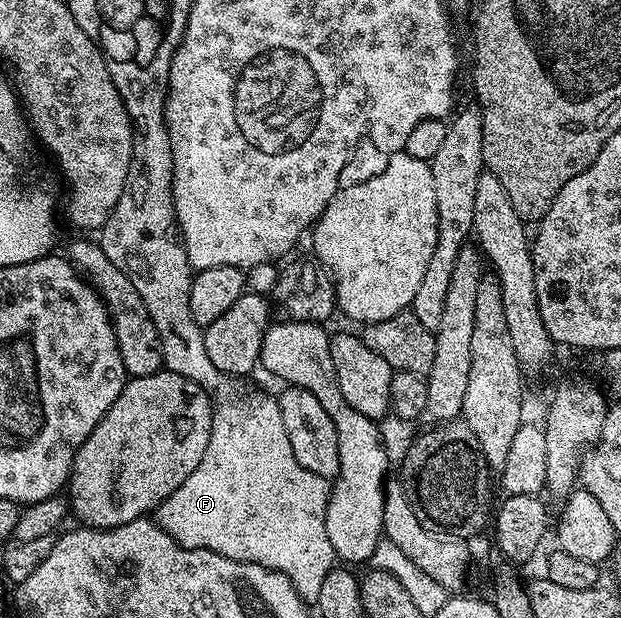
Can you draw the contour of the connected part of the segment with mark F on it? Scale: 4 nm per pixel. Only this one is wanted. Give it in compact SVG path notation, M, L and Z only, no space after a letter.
M150 148L150 156L140 156L140 163L137 165L136 171L131 175L125 192L122 193L120 202L116 202L116 206L112 210L112 214L106 219L105 224L100 229L100 243L104 254L108 254L108 258L116 265L120 271L130 277L130 283L134 289L140 294L140 298L144 302L144 306L148 310L148 314L152 318L152 322L158 331L158 337L162 339L162 362L167 372L175 372L183 376L185 380L196 382L203 388L214 406L214 417L212 418L212 430L208 438L208 450L204 450L204 458L200 458L200 466L196 466L196 470L192 470L192 474L188 474L188 478L184 478L184 482L171 494L167 500L156 509L156 522L166 533L173 538L177 544L183 544L186 548L207 548L221 556L227 556L233 560L245 560L252 564L258 564L261 568L269 568L271 572L278 572L284 575L292 582L292 586L298 591L298 597L307 602L317 601L322 588L322 582L327 576L327 572L332 570L336 564L336 557L332 550L331 542L328 540L326 533L326 507L330 501L331 485L328 483L327 477L317 476L312 474L312 470L304 470L304 466L300 466L300 462L296 462L296 454L292 454L292 442L288 442L288 430L284 430L284 418L280 418L280 406L277 399L273 395L265 396L262 392L257 392L254 388L249 388L246 385L245 379L229 376L220 370L216 370L216 366L212 366L212 358L208 358L208 350L204 350L204 338L202 337L204 329L191 318L188 310L188 281L192 276L192 269L188 258L186 257L186 249L181 243L170 241L170 228L175 227L176 221L174 218L174 163L172 162L172 154L169 156L158 156L158 152L154 152L154 148Z

